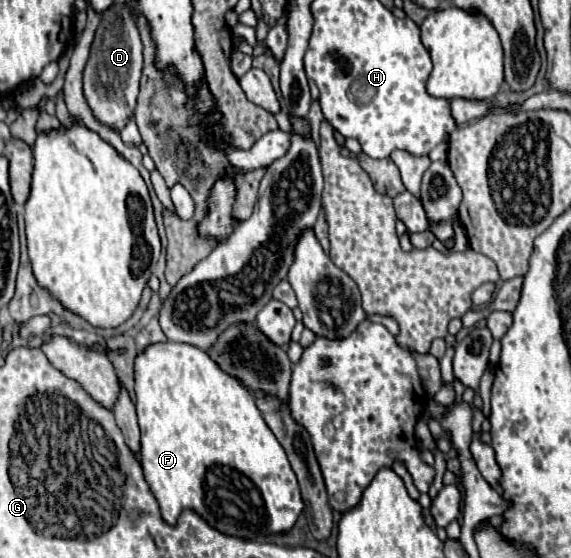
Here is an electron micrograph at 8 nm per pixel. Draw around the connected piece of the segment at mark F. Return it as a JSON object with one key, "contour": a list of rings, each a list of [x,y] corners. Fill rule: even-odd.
{"contour":[[[173,341],[147,345],[135,357],[135,407],[141,429],[141,467],[167,523],[175,525],[183,509],[193,509],[215,529],[243,539],[261,539],[293,527],[303,511],[303,499],[281,443],[267,427],[251,393],[203,349]]]}

